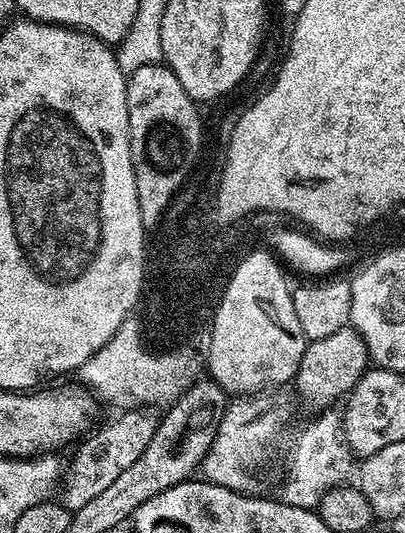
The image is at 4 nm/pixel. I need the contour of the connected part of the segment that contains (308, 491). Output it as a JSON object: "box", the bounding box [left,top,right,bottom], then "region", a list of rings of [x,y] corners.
{"box":[280,409,355,509],"region":[[[325,409],[318,419],[310,421],[306,427],[297,431],[293,440],[293,452],[289,455],[289,464],[285,467],[285,480],[281,483],[280,502],[289,503],[293,507],[316,509],[321,498],[336,487],[350,482],[349,474],[354,474],[355,456],[345,441],[343,415],[337,409]]]}

